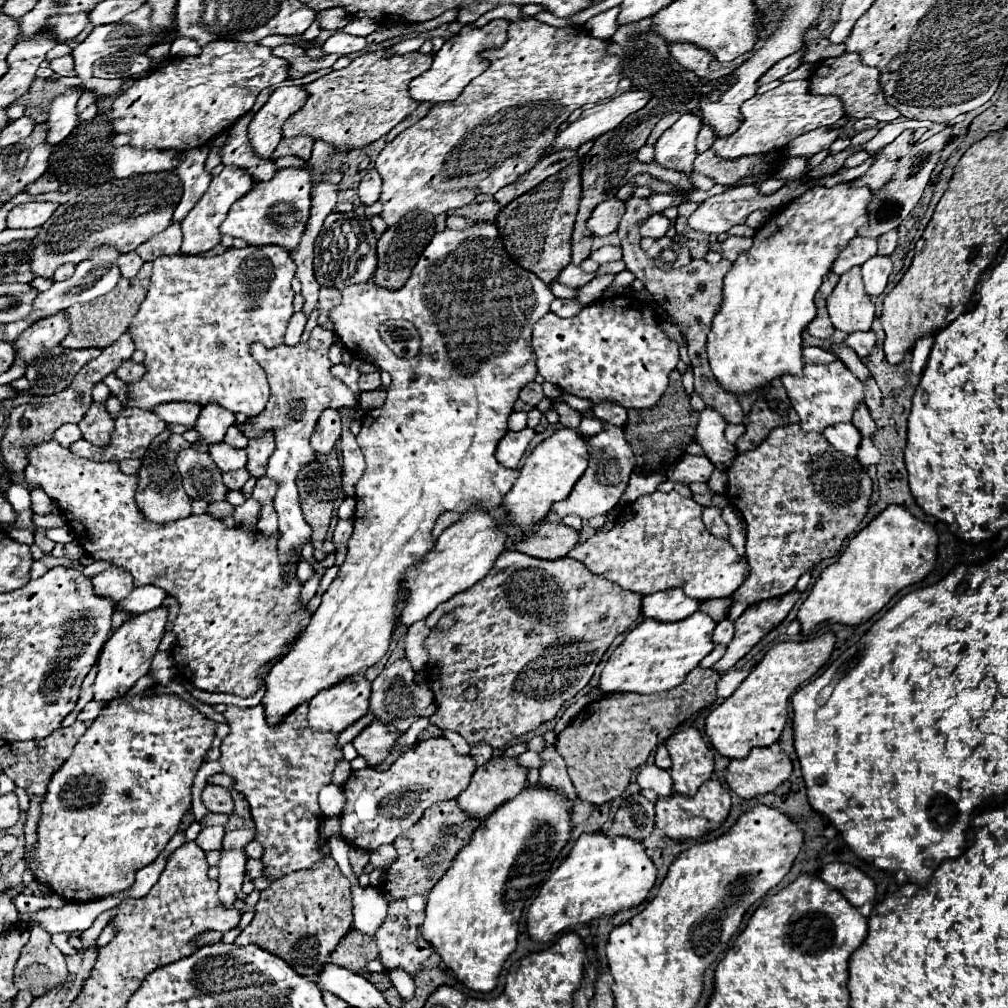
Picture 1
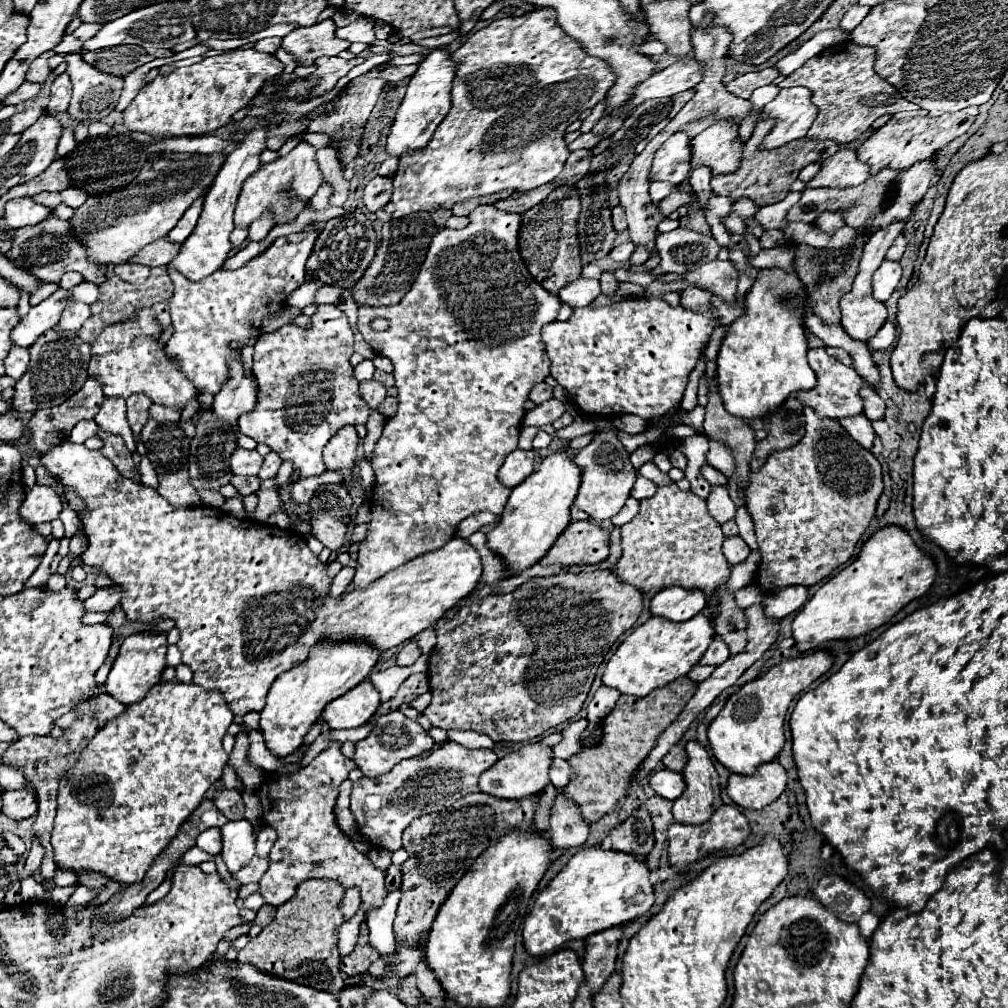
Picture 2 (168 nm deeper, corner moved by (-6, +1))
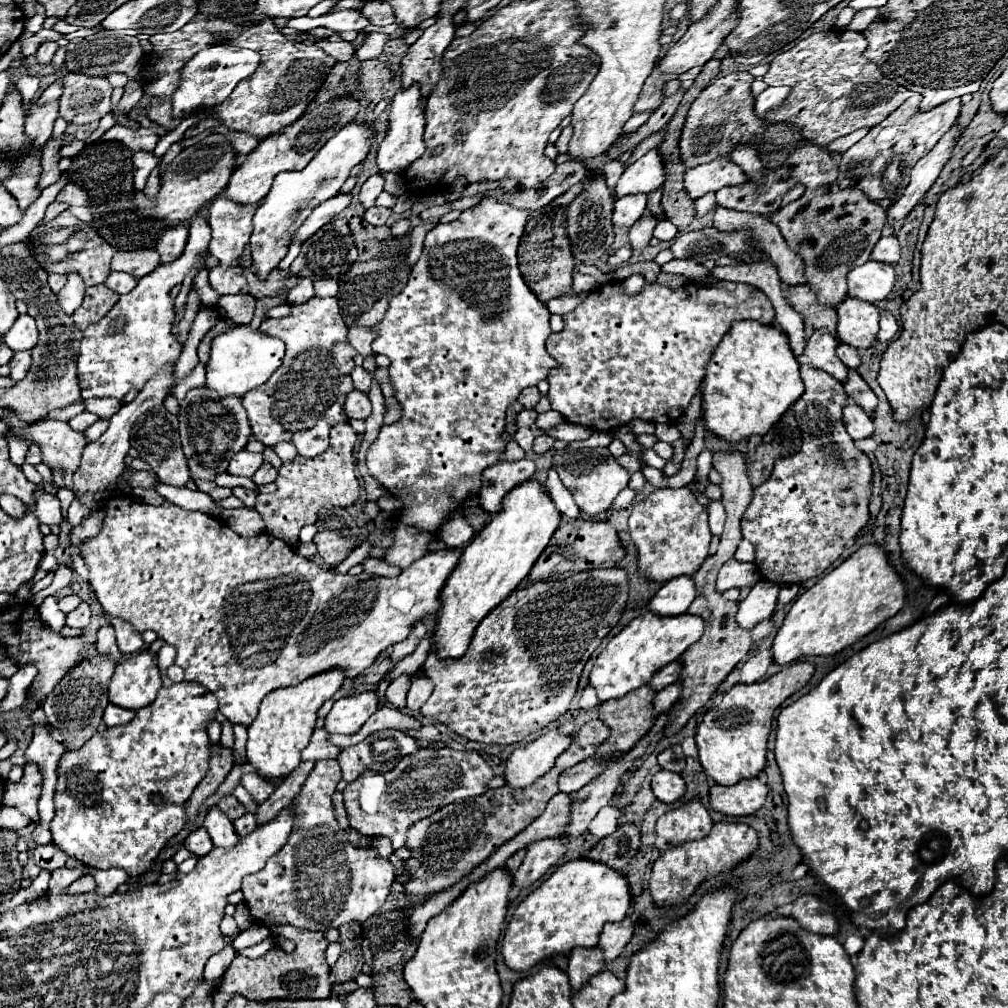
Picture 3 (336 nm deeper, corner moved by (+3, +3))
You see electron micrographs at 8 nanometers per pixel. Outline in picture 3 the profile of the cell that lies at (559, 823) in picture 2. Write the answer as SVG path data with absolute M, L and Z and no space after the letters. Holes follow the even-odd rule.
M553 837L527 847L521 867L513 873L513 887L527 889L539 881L567 851L567 839Z

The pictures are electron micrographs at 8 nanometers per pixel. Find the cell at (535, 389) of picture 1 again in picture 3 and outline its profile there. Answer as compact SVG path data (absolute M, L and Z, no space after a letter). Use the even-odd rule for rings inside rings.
M527 387L521 395L519 395L519 403L523 405L523 409L533 409L539 403L539 391L537 387Z

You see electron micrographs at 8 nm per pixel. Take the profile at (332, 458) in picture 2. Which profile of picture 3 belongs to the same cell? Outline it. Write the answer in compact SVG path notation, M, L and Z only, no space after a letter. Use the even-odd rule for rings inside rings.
M341 421L331 427L329 447L317 457L305 459L297 455L281 465L277 477L277 491L271 495L257 497L257 513L263 517L267 525L267 533L283 539L287 545L295 547L301 527L311 525L319 519L321 509L325 507L351 507L359 501L359 479L355 475L353 447L357 443L357 433L351 429L347 421Z

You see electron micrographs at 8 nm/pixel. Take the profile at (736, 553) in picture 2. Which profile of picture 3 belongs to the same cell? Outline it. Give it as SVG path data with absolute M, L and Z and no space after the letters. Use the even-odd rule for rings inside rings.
M735 559L727 561L719 575L717 575L717 583L715 583L715 589L719 593L731 589L731 587L753 587L757 581L759 581L759 569L755 563L739 563Z

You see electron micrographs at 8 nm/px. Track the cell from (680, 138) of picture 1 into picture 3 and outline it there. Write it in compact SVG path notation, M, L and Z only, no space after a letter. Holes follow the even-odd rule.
M651 149L643 157L639 157L635 163L625 167L621 179L615 185L613 197L621 199L633 193L651 193L661 187L663 179L665 179L663 161L659 159L659 151Z

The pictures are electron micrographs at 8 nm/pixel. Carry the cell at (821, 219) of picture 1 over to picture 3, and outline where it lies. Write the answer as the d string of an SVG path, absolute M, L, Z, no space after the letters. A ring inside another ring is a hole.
M735 321L705 367L701 393L703 421L713 435L725 437L725 441L729 443L739 443L751 435L765 435L781 419L781 415L799 399L799 395L803 395L799 363L789 347L787 335L779 327L761 325L759 321Z

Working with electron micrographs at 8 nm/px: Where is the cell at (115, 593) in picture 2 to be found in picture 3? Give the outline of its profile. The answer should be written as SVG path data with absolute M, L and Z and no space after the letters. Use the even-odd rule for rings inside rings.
M81 603L75 611L67 613L65 625L75 627L75 629L85 629L89 625L89 619L91 619L91 605L89 603Z

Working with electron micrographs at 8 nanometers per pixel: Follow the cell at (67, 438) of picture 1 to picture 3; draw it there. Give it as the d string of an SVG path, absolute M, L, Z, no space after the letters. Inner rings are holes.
M83 411L83 413L79 413L77 417L73 417L73 419L69 421L69 425L71 425L75 431L85 431L85 429L87 429L89 425L93 425L97 419L99 419L97 415Z

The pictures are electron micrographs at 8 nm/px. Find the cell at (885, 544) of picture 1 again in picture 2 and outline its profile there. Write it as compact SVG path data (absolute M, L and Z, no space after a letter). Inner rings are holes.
M900 525L874 531L862 545L860 555L830 577L800 609L792 623L798 649L810 651L830 639L852 639L888 623L904 605L924 595L936 577L936 561L920 549Z

